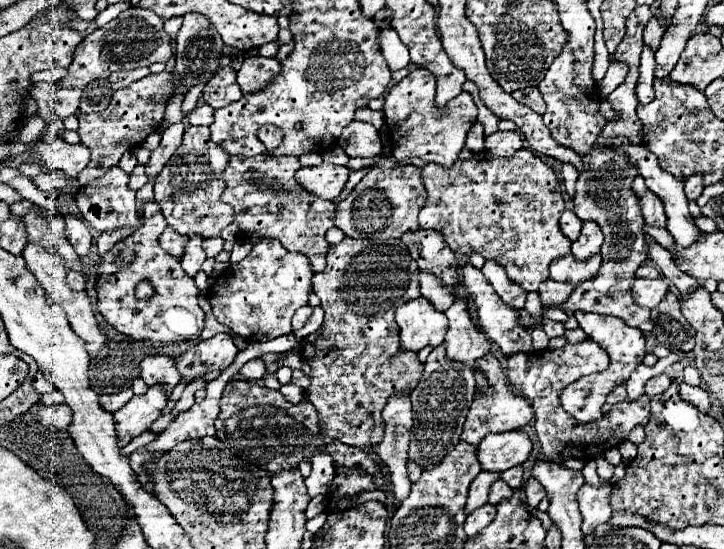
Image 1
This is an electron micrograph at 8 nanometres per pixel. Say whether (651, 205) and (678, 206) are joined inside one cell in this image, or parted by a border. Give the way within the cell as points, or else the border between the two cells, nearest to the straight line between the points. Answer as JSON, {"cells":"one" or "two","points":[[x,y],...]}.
{"cells":"two","points":[[639,174],[642,177],[644,177],[648,189],[650,189],[652,193],[655,193],[662,200],[667,217],[666,228]]}

